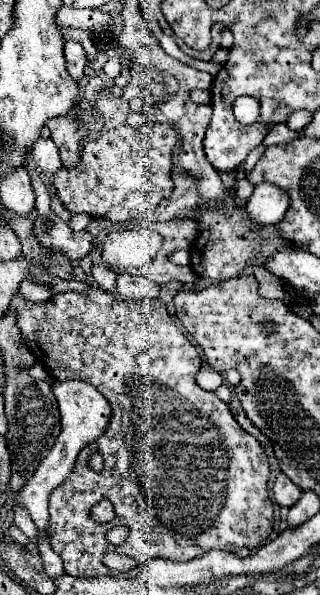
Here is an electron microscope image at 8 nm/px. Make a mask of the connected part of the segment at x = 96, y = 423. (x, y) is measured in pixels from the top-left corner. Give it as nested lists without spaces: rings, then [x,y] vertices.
[[[80,380],[56,382],[52,390],[58,400],[58,410],[60,410],[60,418],[62,418],[62,432],[60,432],[58,440],[54,442],[54,446],[50,448],[48,456],[40,462],[40,468],[36,470],[32,480],[28,480],[28,484],[22,488],[22,492],[16,498],[16,506],[24,506],[30,512],[36,526],[44,532],[48,532],[48,526],[50,526],[48,496],[50,496],[52,488],[56,488],[72,472],[78,452],[84,446],[88,446],[94,438],[104,434],[104,430],[110,424],[110,416],[112,416],[112,408],[110,408],[108,400],[88,382],[80,382]]]

